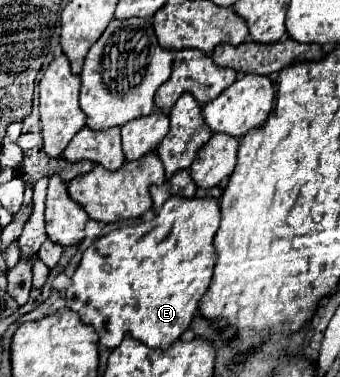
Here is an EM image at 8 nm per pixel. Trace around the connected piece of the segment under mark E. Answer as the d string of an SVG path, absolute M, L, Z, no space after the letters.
M172 196L172 198L168 198L168 200L162 204L160 212L158 212L152 220L142 222L142 224L136 224L136 226L120 226L120 228L116 228L116 230L112 230L112 232L100 236L96 242L92 242L92 244L88 246L88 250L84 252L84 256L82 256L82 260L80 260L80 266L76 268L76 272L74 272L74 276L72 276L72 286L66 290L66 304L68 304L68 308L72 308L74 312L78 312L84 322L88 322L88 324L94 326L94 330L96 330L98 336L100 336L100 344L106 346L106 348L116 348L116 346L122 342L122 338L124 338L126 332L130 332L132 338L144 342L148 348L168 348L168 346L170 346L174 340L178 340L180 334L190 326L194 314L198 312L200 298L204 296L204 292L206 292L206 288L208 288L208 282L210 282L210 278L212 278L212 268L214 268L214 264L216 264L214 242L212 242L212 240L214 240L214 234L216 234L216 230L218 230L218 222L220 222L220 202L218 202L216 198L212 198L212 196L206 196L206 198L182 198L182 196Z

